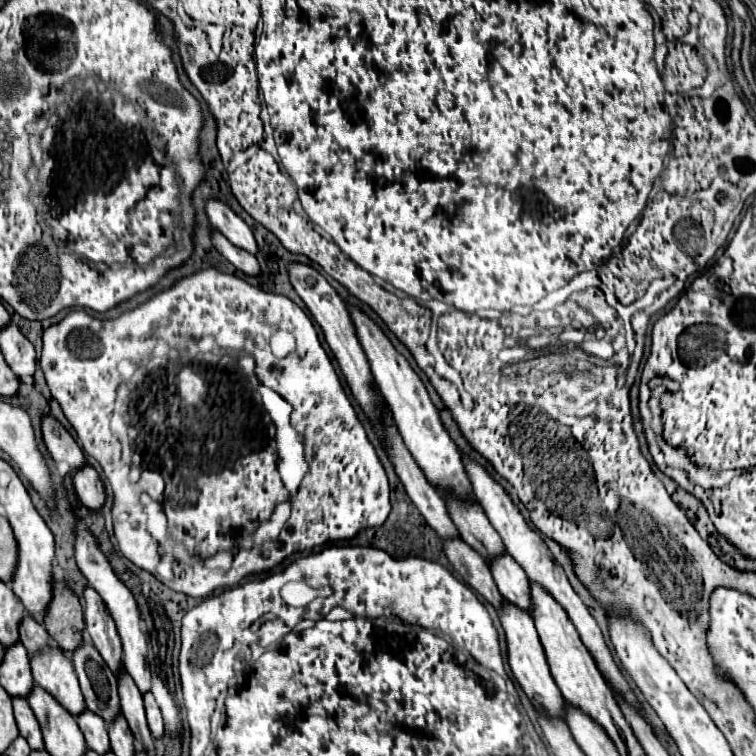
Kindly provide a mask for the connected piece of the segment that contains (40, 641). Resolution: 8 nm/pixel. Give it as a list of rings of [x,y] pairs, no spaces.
[[[30,615],[24,617],[22,627],[20,627],[20,635],[22,635],[22,645],[26,647],[26,651],[30,655],[40,653],[42,649],[46,649],[50,645],[48,631],[42,625],[38,625]]]

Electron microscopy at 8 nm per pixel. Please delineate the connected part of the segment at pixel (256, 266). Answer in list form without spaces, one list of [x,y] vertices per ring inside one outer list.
[[[214,233],[212,235],[212,241],[214,241],[214,247],[230,261],[236,265],[236,269],[240,269],[242,273],[250,275],[250,277],[260,277],[262,275],[262,269],[260,269],[260,263],[254,255],[246,253],[244,249],[238,249],[234,247],[226,237],[222,237],[220,233]]]

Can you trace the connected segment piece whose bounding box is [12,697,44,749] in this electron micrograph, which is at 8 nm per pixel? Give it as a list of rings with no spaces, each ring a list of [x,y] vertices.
[[[14,697],[12,701],[14,701],[14,715],[16,715],[20,735],[28,741],[28,745],[32,749],[44,749],[42,731],[40,731],[40,725],[38,725],[28,701],[24,701],[22,697]]]

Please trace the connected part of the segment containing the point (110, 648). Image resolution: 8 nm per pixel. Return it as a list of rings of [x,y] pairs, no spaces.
[[[86,587],[82,595],[82,605],[84,605],[86,631],[92,637],[94,647],[102,655],[104,663],[114,671],[114,675],[118,675],[118,669],[124,669],[122,641],[118,637],[114,619],[110,617],[110,611],[106,609],[106,603],[92,587]]]

